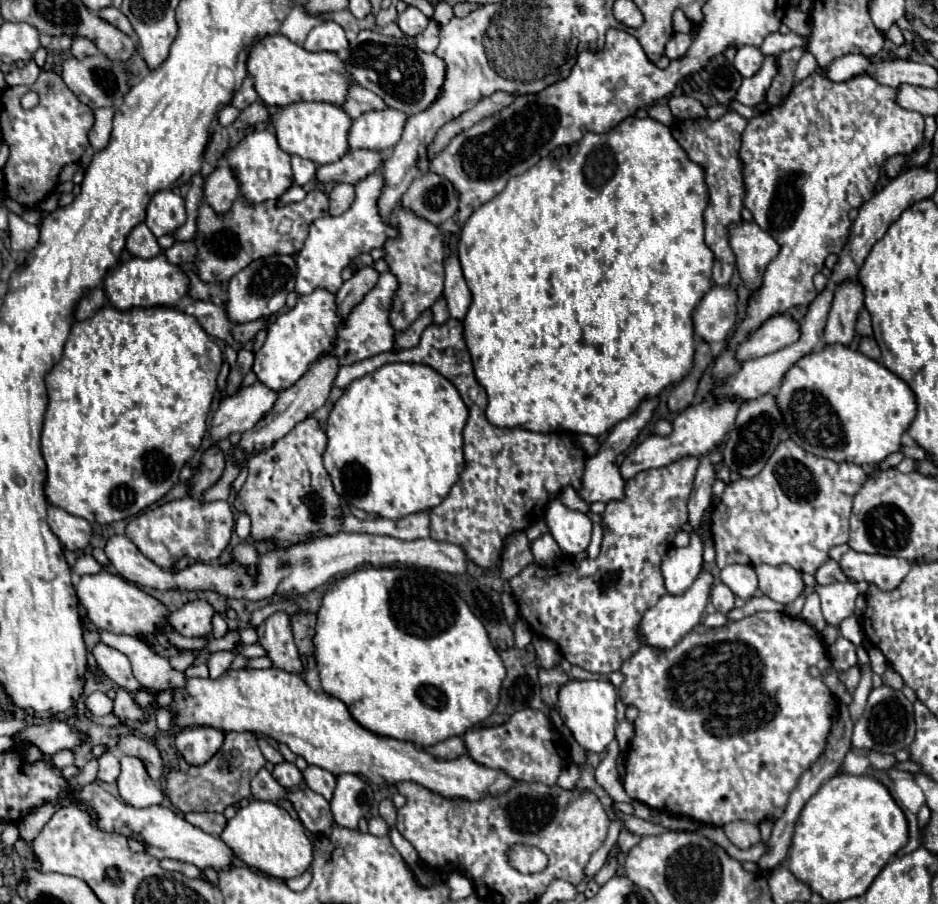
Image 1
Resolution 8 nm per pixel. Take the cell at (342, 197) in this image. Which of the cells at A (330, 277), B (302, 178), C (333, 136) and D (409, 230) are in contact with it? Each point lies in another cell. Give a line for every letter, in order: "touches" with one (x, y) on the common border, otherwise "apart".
A: touches (349, 206)
B: apart
C: apart
D: apart

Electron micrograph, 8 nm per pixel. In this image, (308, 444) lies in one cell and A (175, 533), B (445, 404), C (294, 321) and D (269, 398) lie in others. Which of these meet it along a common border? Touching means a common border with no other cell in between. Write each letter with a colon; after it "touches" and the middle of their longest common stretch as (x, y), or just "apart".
A: touches (232, 507)
B: touches (325, 468)
C: apart
D: apart

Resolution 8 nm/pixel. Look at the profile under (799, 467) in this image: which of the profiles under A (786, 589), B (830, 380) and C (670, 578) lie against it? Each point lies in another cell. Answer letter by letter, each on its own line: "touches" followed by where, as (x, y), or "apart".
A: touches (779, 564)
B: touches (821, 456)
C: touches (709, 526)

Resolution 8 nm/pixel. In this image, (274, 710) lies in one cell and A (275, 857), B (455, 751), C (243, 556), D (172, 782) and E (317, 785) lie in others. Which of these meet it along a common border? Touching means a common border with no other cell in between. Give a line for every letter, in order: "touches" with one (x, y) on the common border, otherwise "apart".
A: apart
B: touches (443, 760)
C: apart
D: touches (240, 731)
E: touches (324, 769)

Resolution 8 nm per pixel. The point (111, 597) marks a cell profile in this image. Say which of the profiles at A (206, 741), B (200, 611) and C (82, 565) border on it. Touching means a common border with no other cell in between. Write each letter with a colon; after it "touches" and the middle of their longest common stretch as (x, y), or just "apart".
A: apart
B: touches (170, 623)
C: touches (90, 574)

